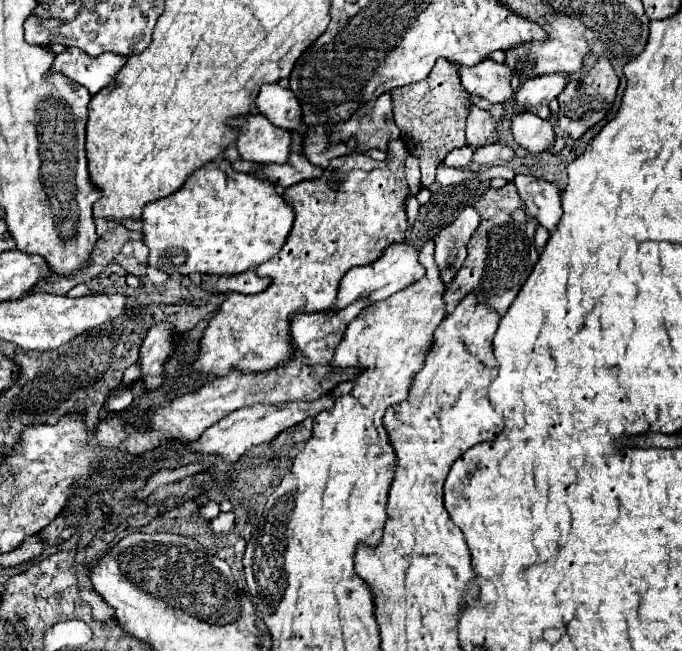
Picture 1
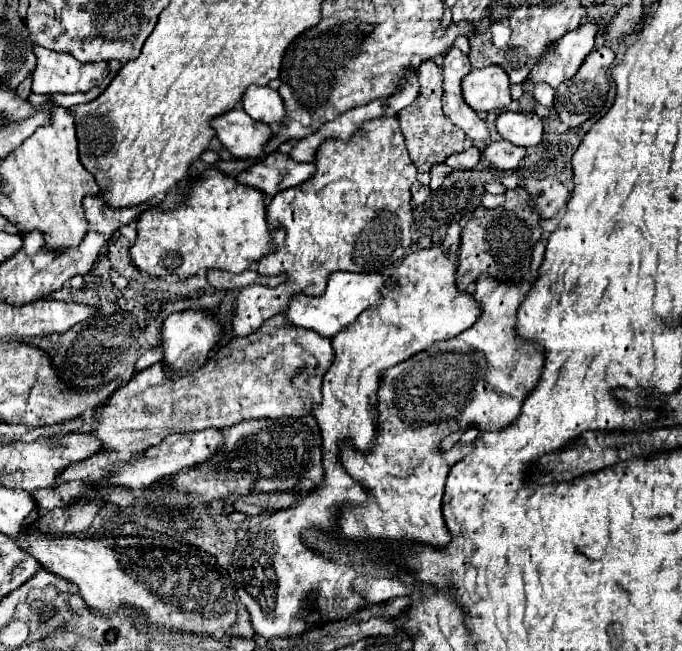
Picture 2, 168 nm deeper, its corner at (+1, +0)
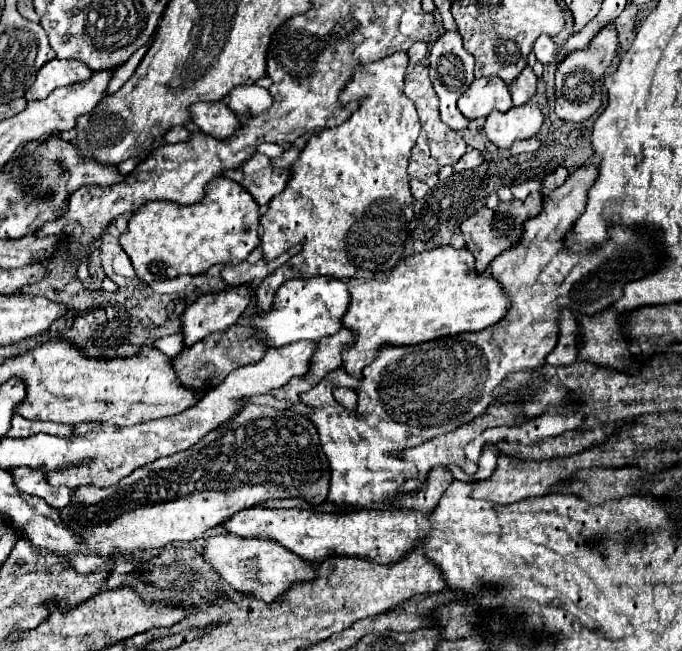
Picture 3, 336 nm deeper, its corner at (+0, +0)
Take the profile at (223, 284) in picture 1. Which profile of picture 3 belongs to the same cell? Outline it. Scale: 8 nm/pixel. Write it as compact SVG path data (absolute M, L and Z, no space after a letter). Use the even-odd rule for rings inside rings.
M293 246L289 252L285 252L283 256L271 260L271 262L265 262L265 260L259 260L257 264L249 264L249 262L243 262L243 264L229 264L223 268L221 272L221 278L225 284L229 286L241 286L241 284L249 284L249 282L261 282L265 276L273 274L279 266L283 266L291 256L295 256L297 252L301 250L301 246Z

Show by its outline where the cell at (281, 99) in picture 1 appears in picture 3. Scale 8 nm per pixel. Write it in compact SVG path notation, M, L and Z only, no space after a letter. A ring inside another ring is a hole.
M253 84L253 86L239 86L233 88L229 92L229 108L243 116L259 116L263 112L269 110L269 106L273 104L273 98L269 94L269 90Z

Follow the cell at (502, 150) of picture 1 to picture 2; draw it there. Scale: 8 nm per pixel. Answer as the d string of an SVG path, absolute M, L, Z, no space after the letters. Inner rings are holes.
M498 140L498 142L488 142L488 146L482 154L498 170L514 170L518 166L518 162L526 156L526 150L514 146L506 140Z

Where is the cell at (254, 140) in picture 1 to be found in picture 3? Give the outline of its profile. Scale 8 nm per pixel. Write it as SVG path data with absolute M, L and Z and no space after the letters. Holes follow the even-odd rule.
M197 102L191 106L191 120L209 136L217 140L231 138L241 122L225 102Z

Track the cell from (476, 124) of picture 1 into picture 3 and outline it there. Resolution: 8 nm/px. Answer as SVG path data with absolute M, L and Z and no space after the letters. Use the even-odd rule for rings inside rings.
M445 32L437 42L433 42L431 46L431 54L429 54L429 74L431 74L431 82L433 88L439 96L439 112L441 112L441 120L455 128L455 130L465 130L469 126L469 120L465 120L465 116L461 114L461 110L457 108L457 100L463 94L463 90L469 88L469 84L475 80L473 76L473 56L463 48L461 36L459 32Z

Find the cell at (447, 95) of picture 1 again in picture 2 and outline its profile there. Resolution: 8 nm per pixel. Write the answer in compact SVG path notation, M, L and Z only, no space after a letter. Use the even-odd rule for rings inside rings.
M426 60L424 64L420 64L418 72L420 72L418 74L420 76L420 94L410 106L406 106L398 114L398 120L400 120L402 132L406 136L410 158L412 158L414 166L418 168L416 178L418 178L418 182L428 184L430 182L430 166L444 162L448 156L452 156L456 152L462 152L466 136L442 112L442 70L440 70L440 66L436 66L434 60Z

